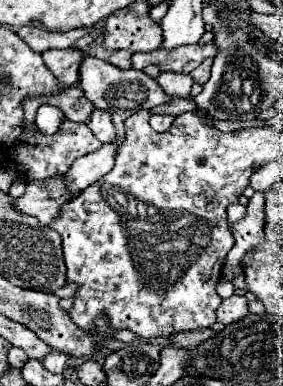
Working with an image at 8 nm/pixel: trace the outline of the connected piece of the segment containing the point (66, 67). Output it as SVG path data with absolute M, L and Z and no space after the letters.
M48 49L42 53L42 59L58 83L62 87L70 87L76 85L76 67L80 63L80 55L84 53L78 49Z

